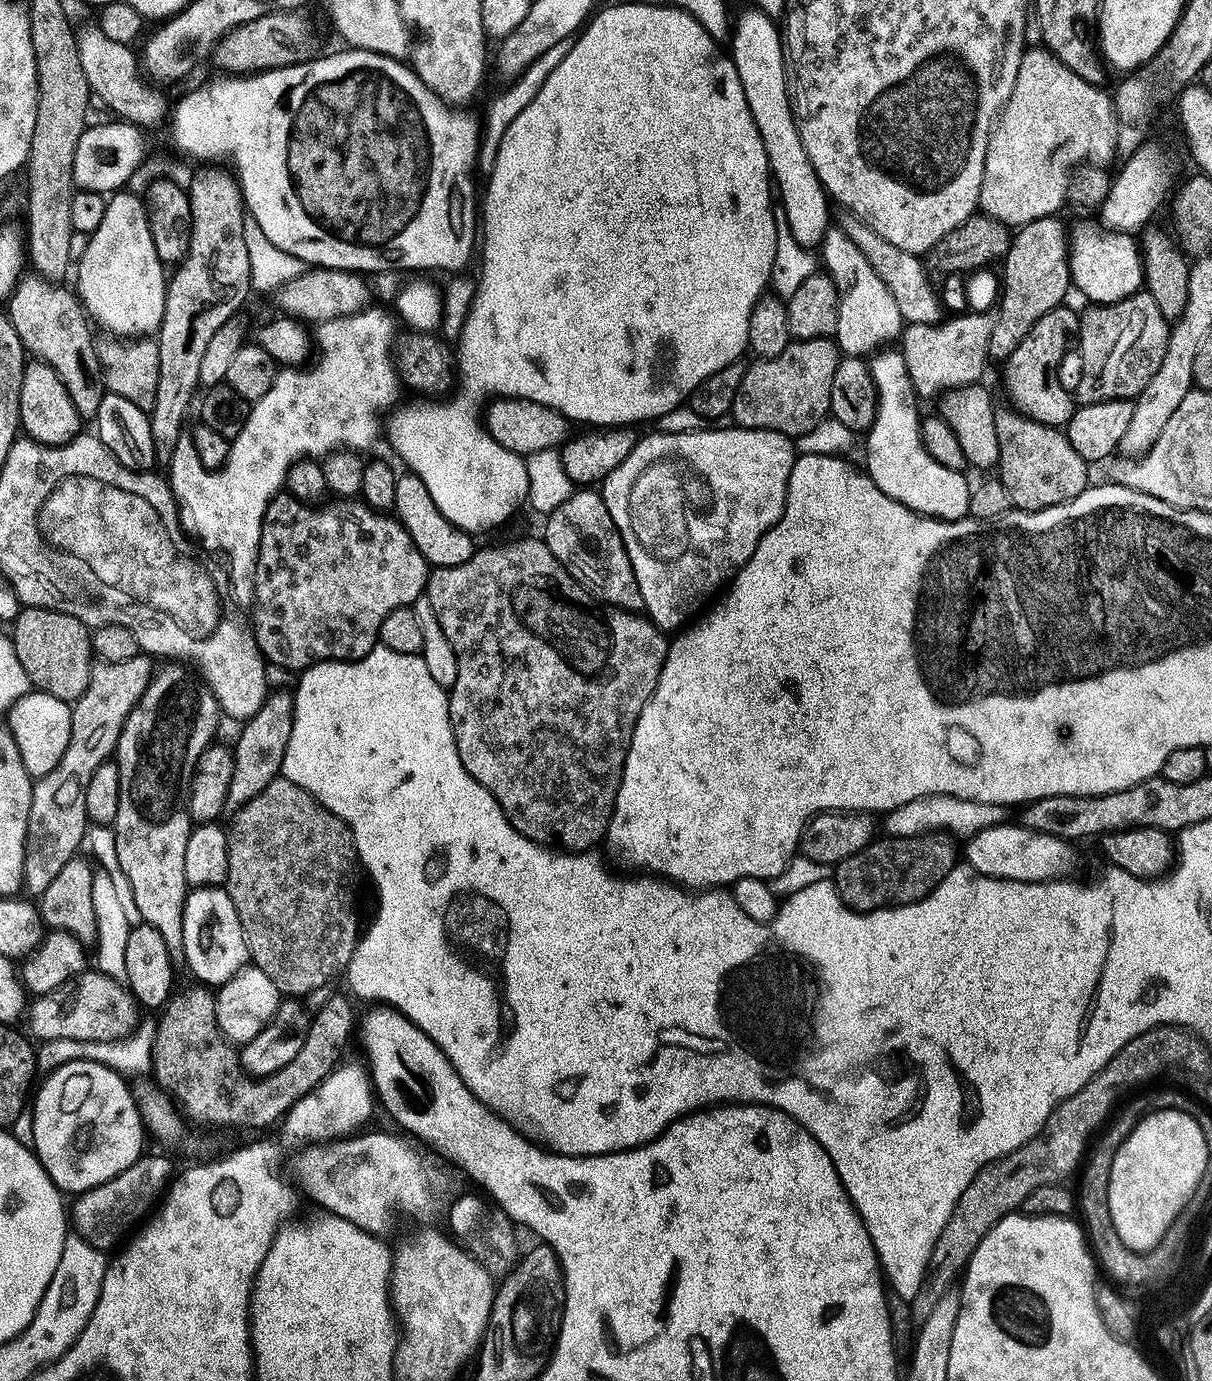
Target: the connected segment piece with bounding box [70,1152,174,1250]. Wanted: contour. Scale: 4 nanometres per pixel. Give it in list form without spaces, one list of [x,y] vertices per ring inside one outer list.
[[[142,1154],[121,1174],[101,1186],[79,1193],[70,1208],[70,1222],[77,1235],[101,1250],[109,1250],[148,1210],[159,1201],[173,1177],[171,1162],[160,1154]]]

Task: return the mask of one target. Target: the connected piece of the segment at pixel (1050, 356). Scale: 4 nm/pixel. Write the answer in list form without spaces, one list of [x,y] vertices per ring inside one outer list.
[[[1061,306],[1042,314],[1034,322],[1034,330],[1022,338],[1018,350],[1003,361],[1004,388],[1008,391],[1011,407],[1038,423],[1048,424],[1059,429],[1067,425],[1074,411],[1074,396],[1056,375],[1060,372],[1060,363],[1064,360],[1064,351],[1068,348],[1068,332],[1077,331],[1077,309]]]

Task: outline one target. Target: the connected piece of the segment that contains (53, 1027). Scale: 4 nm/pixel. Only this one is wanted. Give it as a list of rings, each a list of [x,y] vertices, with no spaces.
[[[97,970],[81,972],[62,987],[37,997],[32,1003],[26,1014],[27,1031],[40,1042],[50,1039],[120,1040],[134,1031],[140,1019],[139,1005],[127,987]]]

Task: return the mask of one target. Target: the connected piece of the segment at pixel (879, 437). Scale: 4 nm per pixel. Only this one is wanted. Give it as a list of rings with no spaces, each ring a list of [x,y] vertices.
[[[880,350],[871,357],[870,367],[872,381],[876,383],[876,417],[871,428],[866,433],[868,439],[868,465],[866,471],[872,481],[880,487],[892,500],[904,504],[911,512],[919,512],[922,516],[930,516],[933,520],[962,520],[968,516],[968,503],[972,488],[968,484],[967,475],[964,472],[955,472],[942,462],[938,462],[926,450],[920,433],[922,412],[916,409],[918,397],[912,389],[912,379],[906,370],[904,353],[899,350]]]

